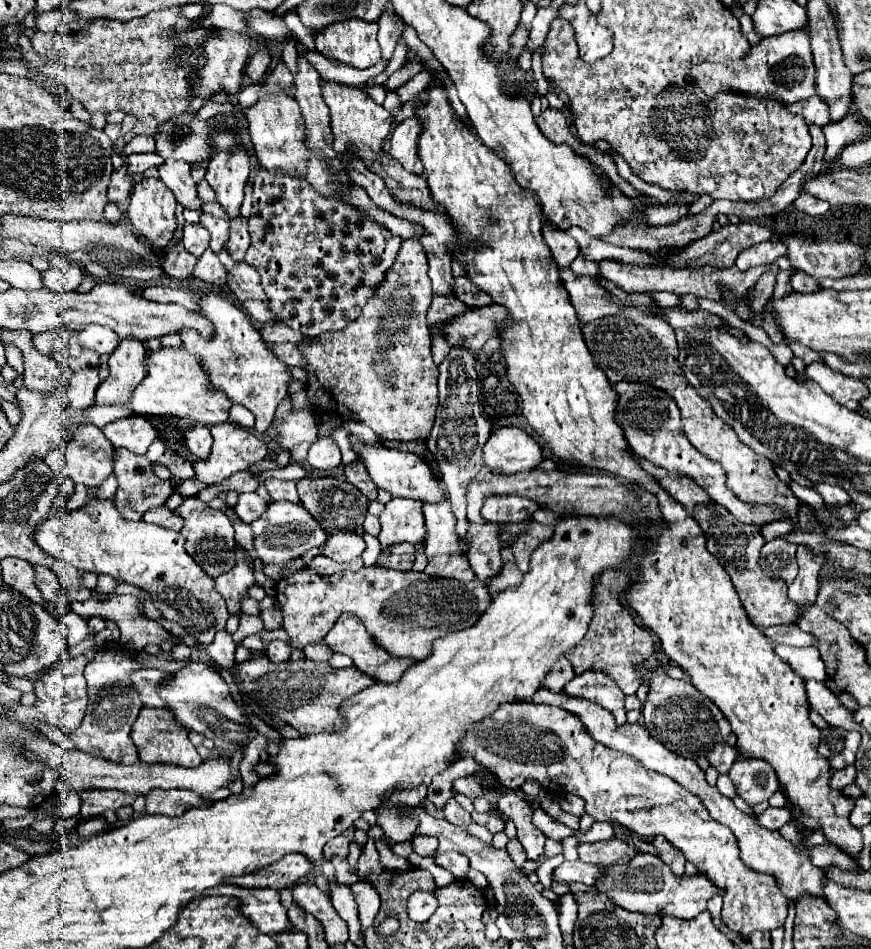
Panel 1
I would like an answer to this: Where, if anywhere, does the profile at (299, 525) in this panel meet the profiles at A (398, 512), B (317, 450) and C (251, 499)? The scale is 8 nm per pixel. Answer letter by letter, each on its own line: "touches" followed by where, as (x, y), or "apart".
A: apart
B: apart
C: touches (261, 514)

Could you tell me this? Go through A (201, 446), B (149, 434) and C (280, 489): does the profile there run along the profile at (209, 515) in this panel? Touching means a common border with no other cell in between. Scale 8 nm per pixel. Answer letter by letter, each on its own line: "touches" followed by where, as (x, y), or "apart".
A: apart
B: apart
C: apart

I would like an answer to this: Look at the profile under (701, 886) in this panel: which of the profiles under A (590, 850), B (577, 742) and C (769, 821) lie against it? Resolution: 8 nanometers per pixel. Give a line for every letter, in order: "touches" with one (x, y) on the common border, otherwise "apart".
A: touches (622, 863)
B: touches (712, 881)
C: apart

